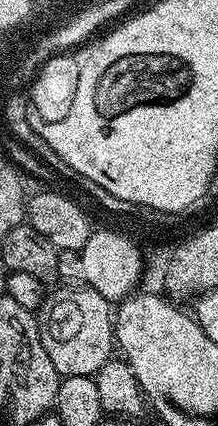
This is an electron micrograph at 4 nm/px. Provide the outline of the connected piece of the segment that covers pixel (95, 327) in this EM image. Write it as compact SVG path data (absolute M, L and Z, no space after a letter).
M80 286L80 288L63 288L46 297L37 309L41 346L49 354L49 362L60 377L90 376L94 377L107 360L112 359L115 344L112 305L97 290Z

